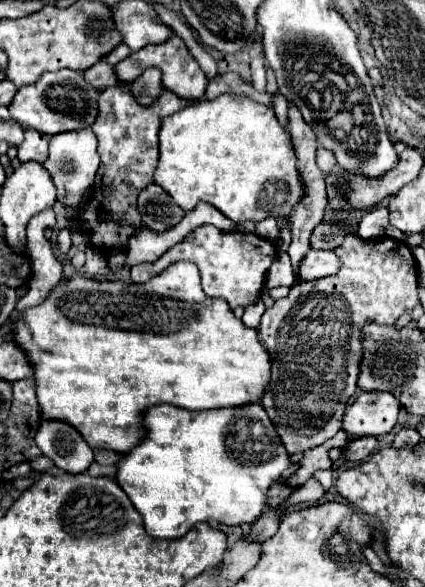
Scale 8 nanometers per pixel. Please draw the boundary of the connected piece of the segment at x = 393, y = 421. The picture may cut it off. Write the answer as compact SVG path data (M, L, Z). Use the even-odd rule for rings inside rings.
M365 391L345 411L343 429L351 437L385 435L397 425L399 411L401 403L389 391Z

